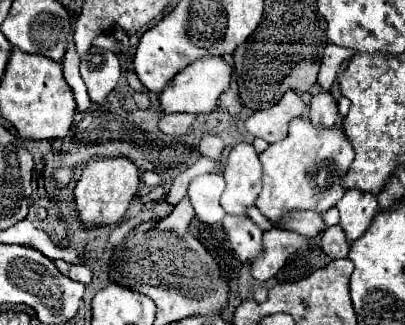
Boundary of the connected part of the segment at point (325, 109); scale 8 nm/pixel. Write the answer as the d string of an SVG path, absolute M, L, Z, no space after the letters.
M318 89L310 101L310 113L308 117L312 119L312 123L316 125L324 125L324 127L332 127L334 123L340 121L340 113L338 113L338 105L336 99L332 97L330 91L326 89Z

